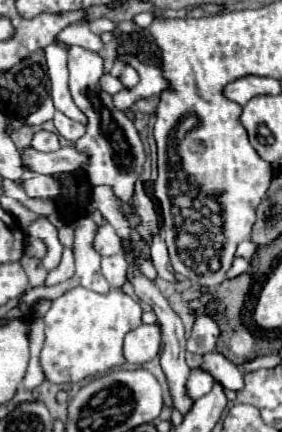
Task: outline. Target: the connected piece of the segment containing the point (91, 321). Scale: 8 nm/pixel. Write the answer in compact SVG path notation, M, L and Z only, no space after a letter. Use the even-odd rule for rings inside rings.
M77 286L51 302L45 322L45 346L41 350L41 366L45 378L53 384L81 382L89 376L103 374L123 366L123 338L129 328L141 326L141 306L121 290L97 294Z

